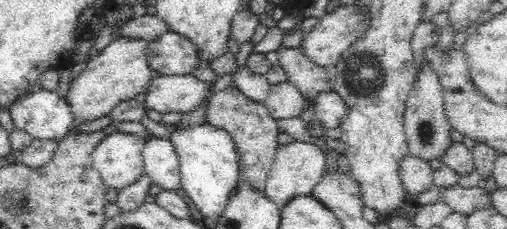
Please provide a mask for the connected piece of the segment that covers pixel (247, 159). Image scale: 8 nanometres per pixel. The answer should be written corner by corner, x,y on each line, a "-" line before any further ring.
231,85
223,91
211,94
206,109
206,119
209,124
223,128
231,134
237,147
241,177
256,190
265,190
267,176
279,147
277,122
269,115
266,105
260,101
253,101
236,86

